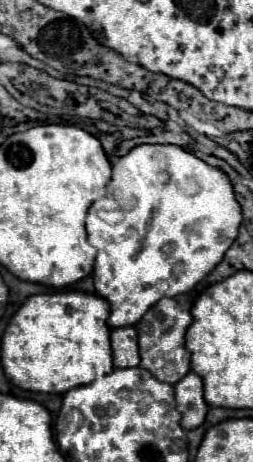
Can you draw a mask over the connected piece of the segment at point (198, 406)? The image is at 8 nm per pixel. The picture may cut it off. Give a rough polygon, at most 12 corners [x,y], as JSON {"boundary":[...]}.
{"boundary":[[192,371],[174,385],[180,425],[204,423],[208,403],[202,379]]}

